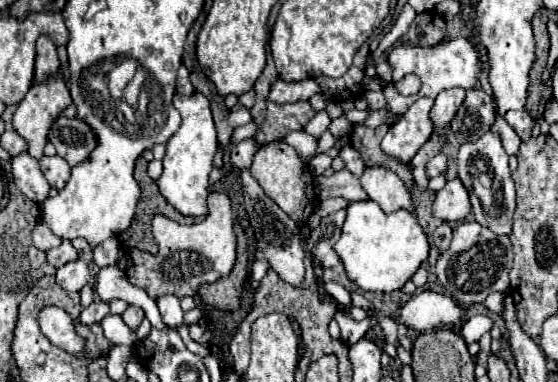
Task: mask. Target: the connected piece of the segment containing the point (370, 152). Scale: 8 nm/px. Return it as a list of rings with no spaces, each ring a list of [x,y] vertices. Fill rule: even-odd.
[[[353,124],[353,128],[351,128],[351,146],[355,150],[359,150],[363,162],[367,166],[387,166],[389,170],[393,170],[407,184],[407,188],[411,188],[413,176],[411,176],[409,166],[401,164],[393,156],[387,156],[379,146],[383,136],[387,134],[387,130],[389,130],[389,126],[385,126],[385,124],[375,128],[375,130],[367,128],[365,124]]]

